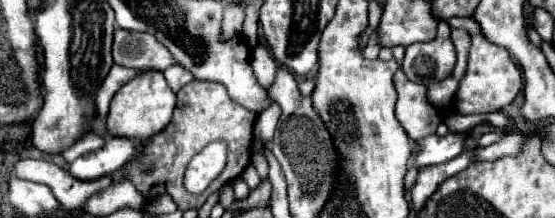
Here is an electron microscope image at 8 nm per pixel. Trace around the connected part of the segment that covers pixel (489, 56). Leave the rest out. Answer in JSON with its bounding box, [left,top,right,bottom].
[447,17,523,115]

